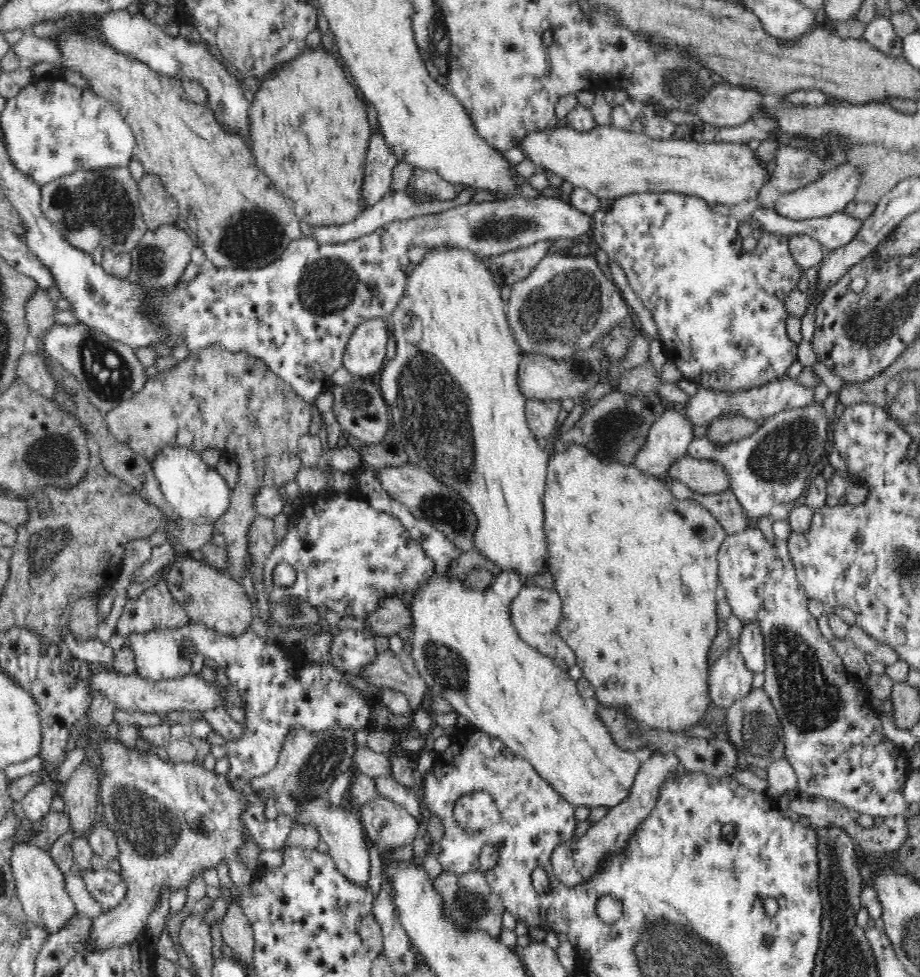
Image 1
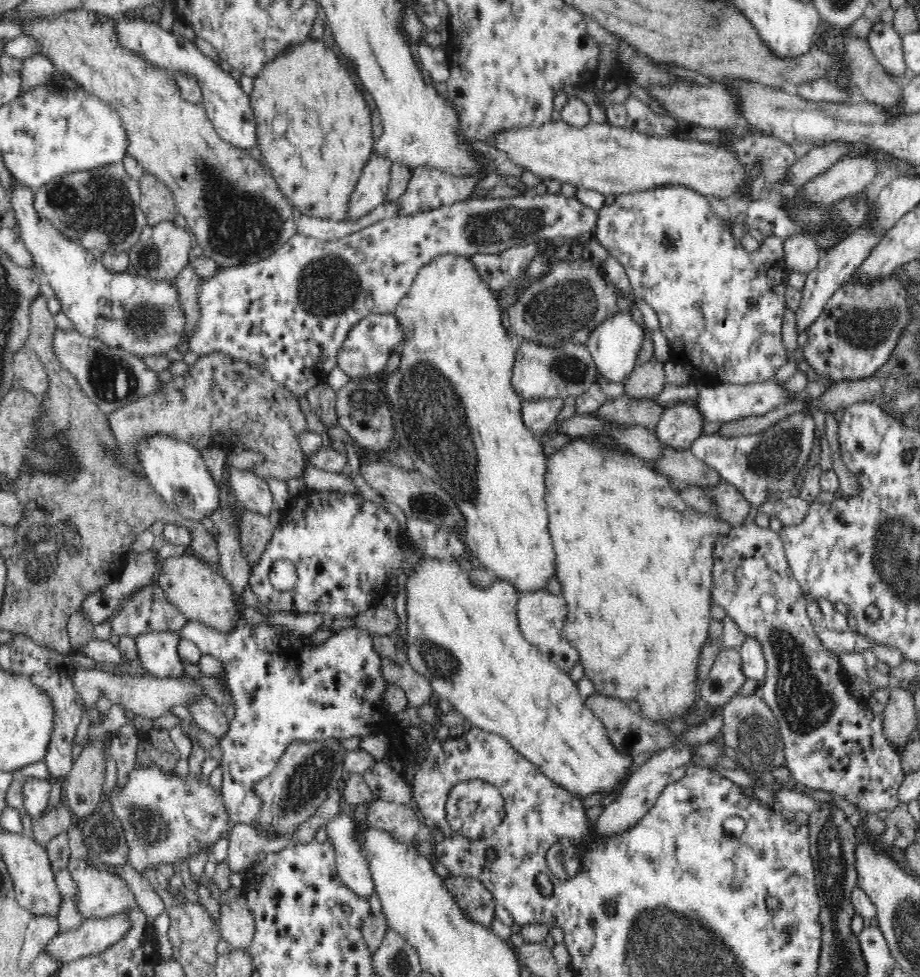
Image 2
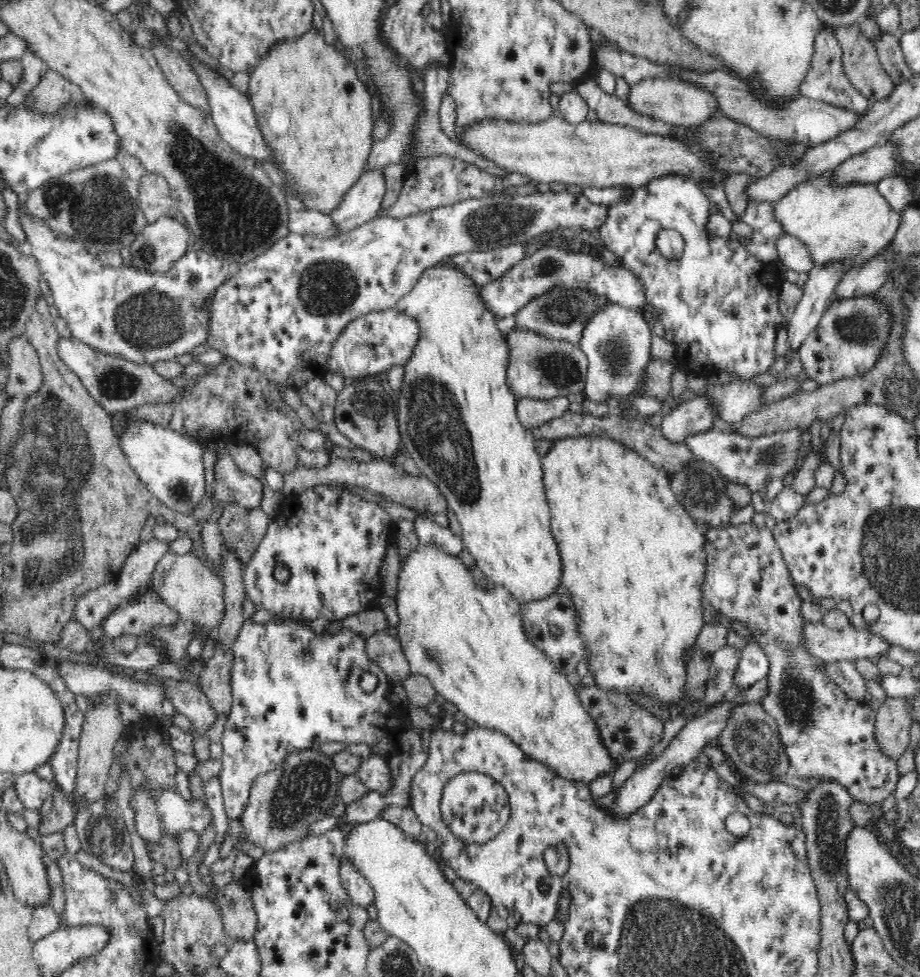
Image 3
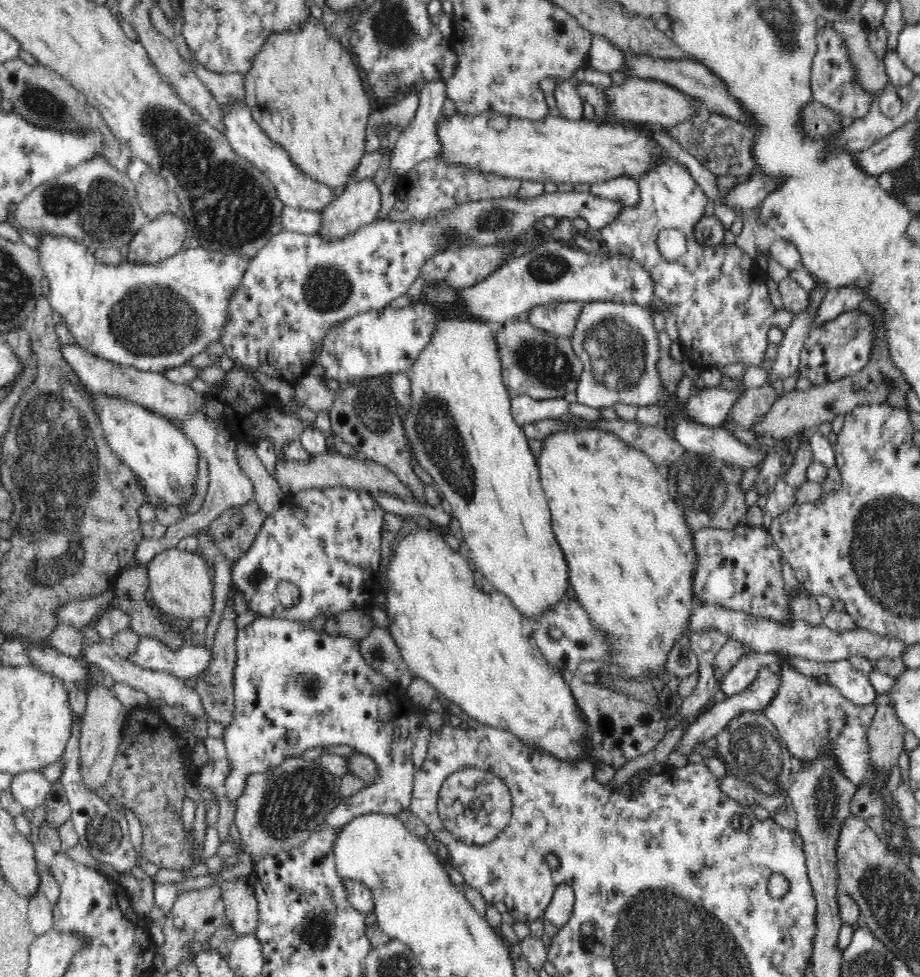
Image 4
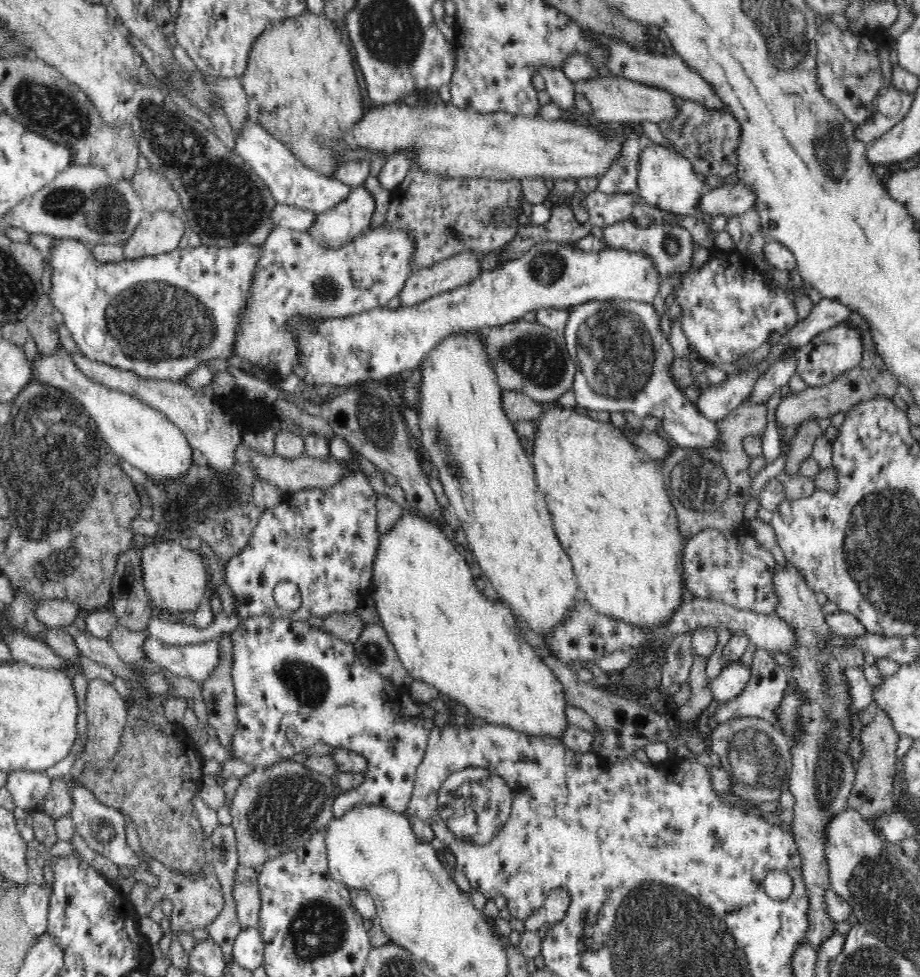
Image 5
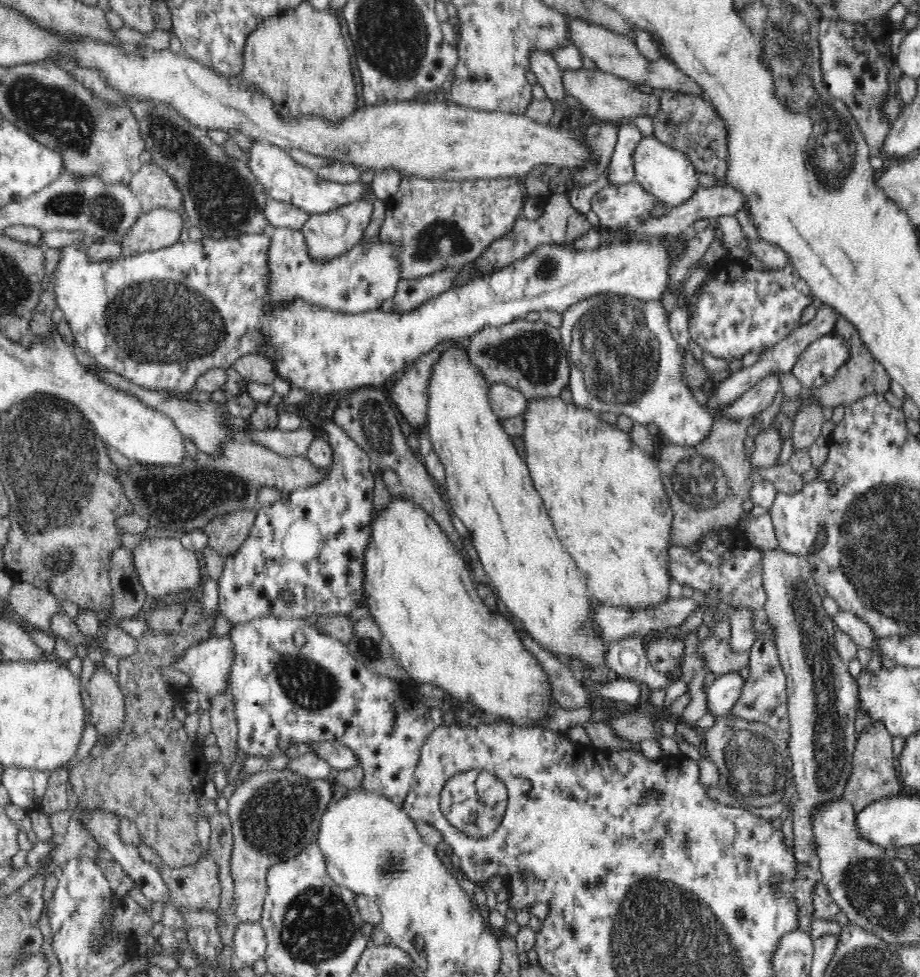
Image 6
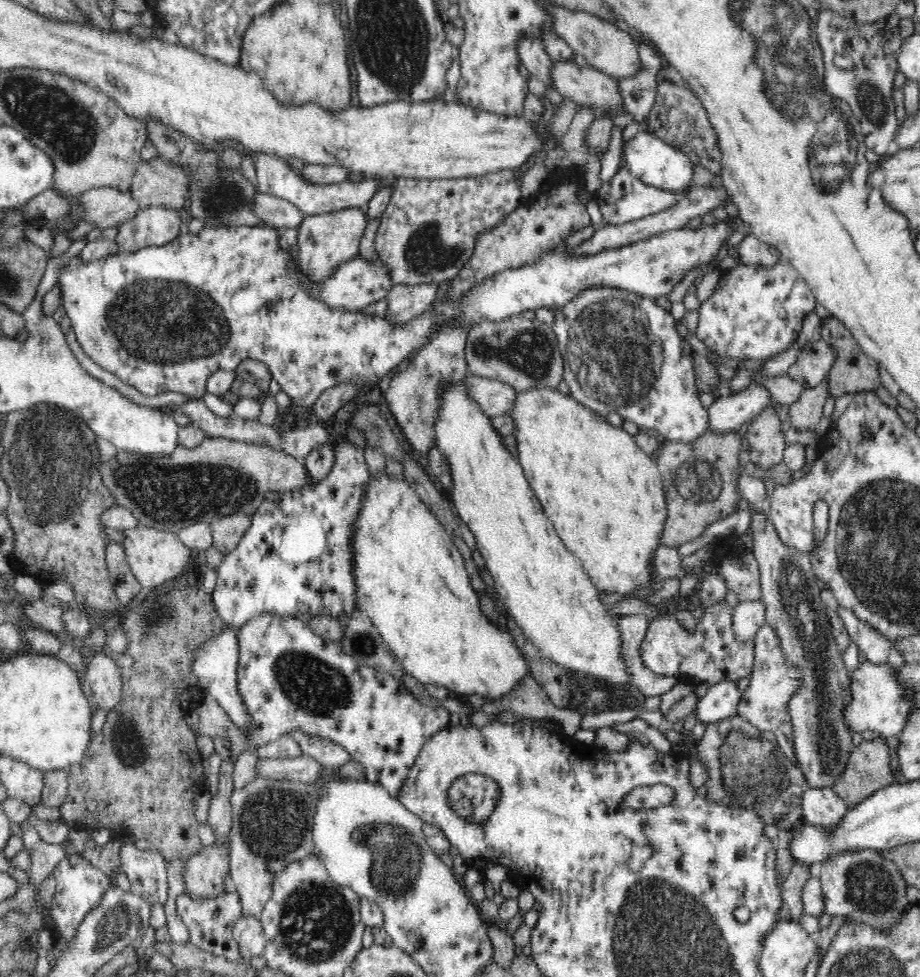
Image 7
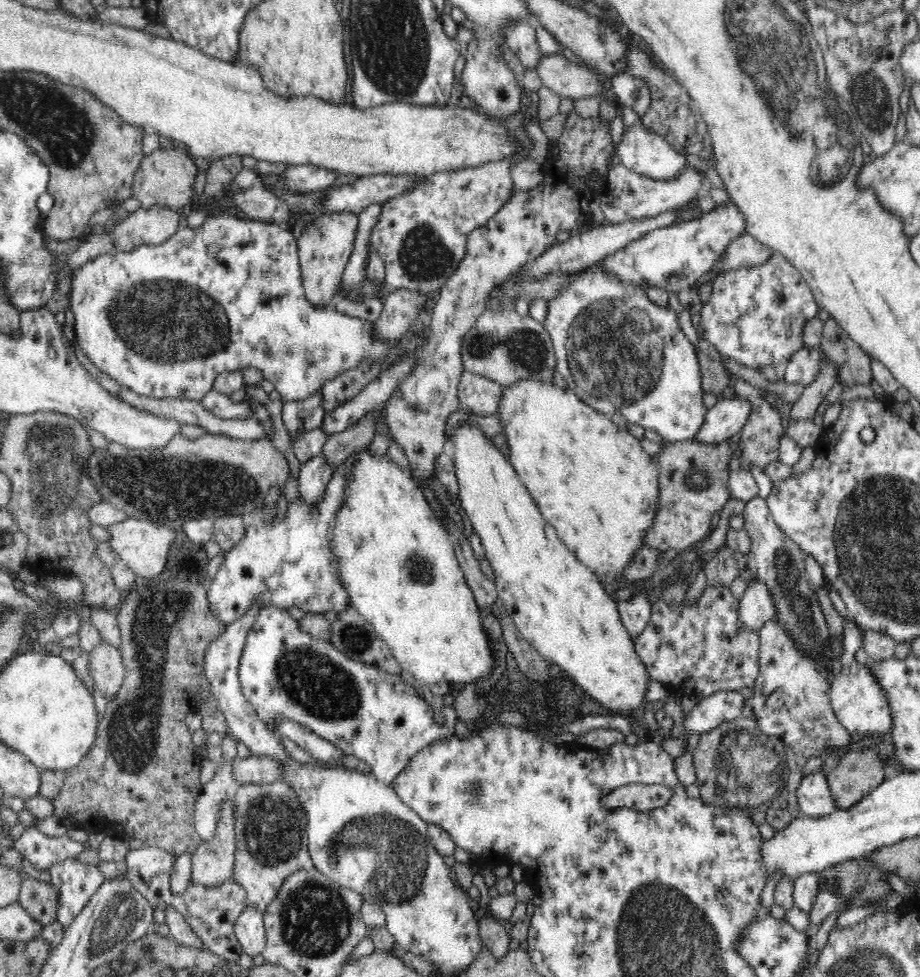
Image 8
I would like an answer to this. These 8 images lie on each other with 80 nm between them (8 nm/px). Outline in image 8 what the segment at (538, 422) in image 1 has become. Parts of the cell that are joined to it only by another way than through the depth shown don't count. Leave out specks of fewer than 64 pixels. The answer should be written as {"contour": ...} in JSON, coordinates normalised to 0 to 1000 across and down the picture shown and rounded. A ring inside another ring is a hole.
{"contour":[[[503,379],[499,395],[500,419],[517,425],[538,425],[548,395],[535,388]]]}

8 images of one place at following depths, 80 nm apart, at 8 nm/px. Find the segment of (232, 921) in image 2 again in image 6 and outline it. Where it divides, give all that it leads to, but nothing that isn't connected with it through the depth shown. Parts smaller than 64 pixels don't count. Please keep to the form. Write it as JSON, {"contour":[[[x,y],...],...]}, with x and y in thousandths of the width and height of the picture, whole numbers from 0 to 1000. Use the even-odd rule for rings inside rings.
{"contour":[[[285,787],[279,792],[267,796],[261,805],[254,809],[254,813],[248,819],[248,835],[252,845],[252,878],[250,888],[254,901],[255,934],[260,944],[282,944],[286,925],[289,921],[289,895],[301,882],[314,880],[330,870],[337,861],[342,860],[346,854],[346,845],[351,831],[360,823],[361,817],[365,817],[359,800],[354,797],[329,796],[326,792],[318,792],[316,788]]]}

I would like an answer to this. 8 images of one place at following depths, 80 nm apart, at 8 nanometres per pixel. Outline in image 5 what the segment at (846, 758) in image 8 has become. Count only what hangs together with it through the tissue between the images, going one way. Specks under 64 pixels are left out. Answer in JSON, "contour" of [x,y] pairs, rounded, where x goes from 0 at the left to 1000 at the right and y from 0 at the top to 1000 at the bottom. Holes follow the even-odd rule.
{"contour":[[[953,729],[950,737],[936,747],[935,776],[930,778],[929,800],[924,811],[923,825],[935,834],[963,829],[972,825],[972,803],[974,800],[974,768],[977,752],[972,749],[963,729]]]}

